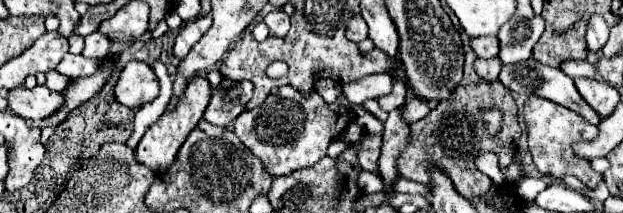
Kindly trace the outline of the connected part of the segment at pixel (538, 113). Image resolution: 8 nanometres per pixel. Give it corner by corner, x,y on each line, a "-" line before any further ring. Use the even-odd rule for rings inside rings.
528,96
524,102
524,122
528,128
528,148
534,158
534,164
540,172
550,174
554,178
562,178
564,174
576,176
580,182
584,182
588,188
596,188
598,182
602,180
602,174
596,174
590,168
590,162
580,160
572,152
572,144
578,140
594,140
598,134
598,128
580,118
576,112
566,110
560,104
554,104
550,100
538,98
538,96

